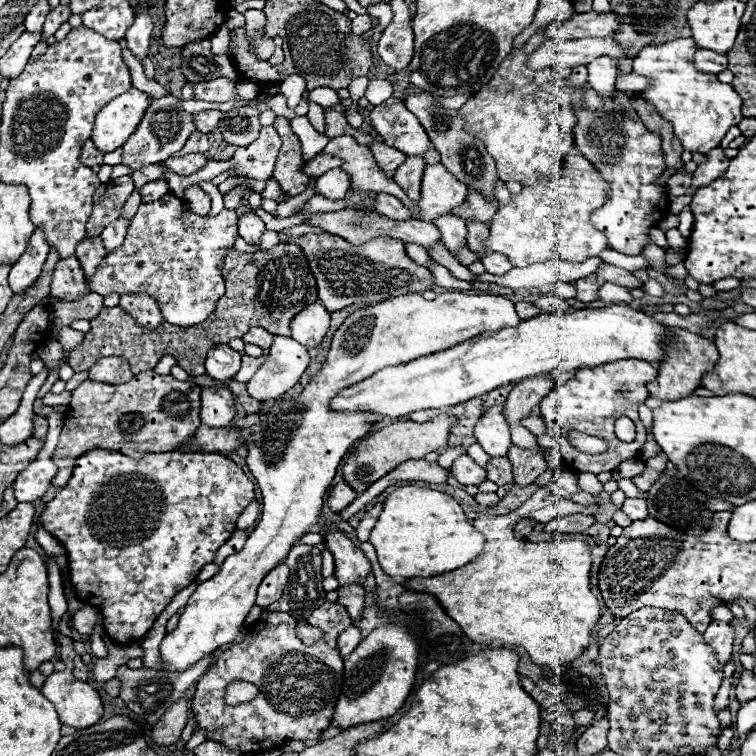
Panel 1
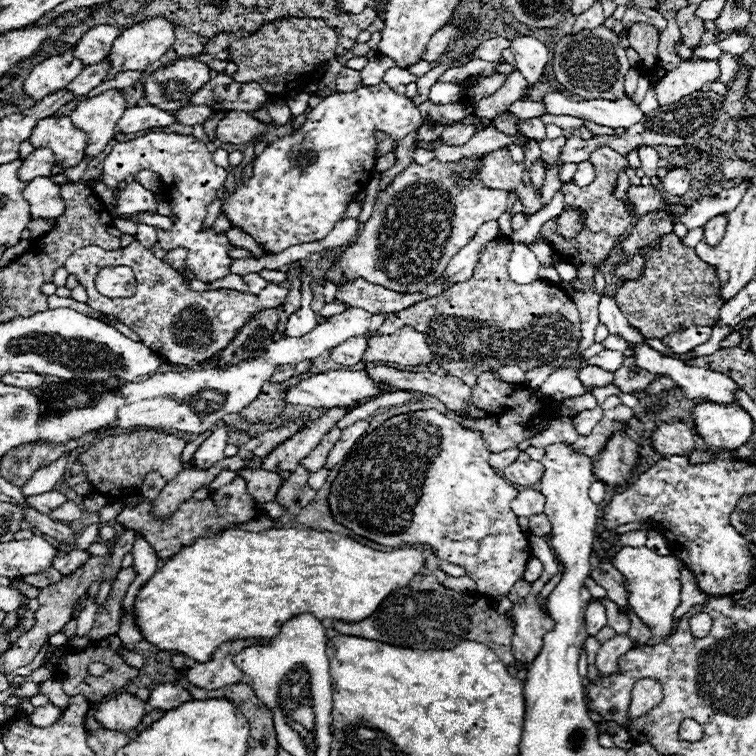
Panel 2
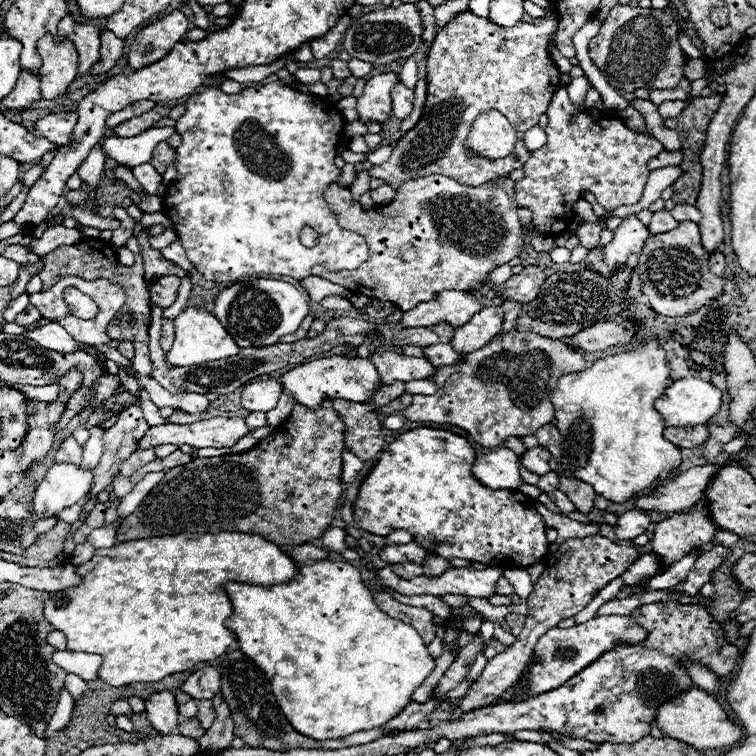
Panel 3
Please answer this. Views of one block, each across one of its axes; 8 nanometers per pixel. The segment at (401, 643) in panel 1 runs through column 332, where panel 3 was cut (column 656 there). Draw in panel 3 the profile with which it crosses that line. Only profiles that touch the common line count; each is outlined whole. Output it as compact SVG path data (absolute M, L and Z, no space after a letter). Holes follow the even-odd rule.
M696 686L662 702L658 706L658 714L656 714L654 724L666 736L674 736L676 740L686 740L686 744L694 746L696 750L734 746L742 738L742 730L728 720L726 712L720 708L720 704L714 700L714 696L708 692L702 692Z

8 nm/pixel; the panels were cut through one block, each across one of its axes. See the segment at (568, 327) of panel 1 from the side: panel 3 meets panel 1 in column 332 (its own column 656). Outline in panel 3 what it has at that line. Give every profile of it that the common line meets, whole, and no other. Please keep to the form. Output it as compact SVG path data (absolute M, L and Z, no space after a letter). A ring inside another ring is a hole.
M702 378L674 380L654 402L666 424L694 426L706 424L722 404L722 392Z

